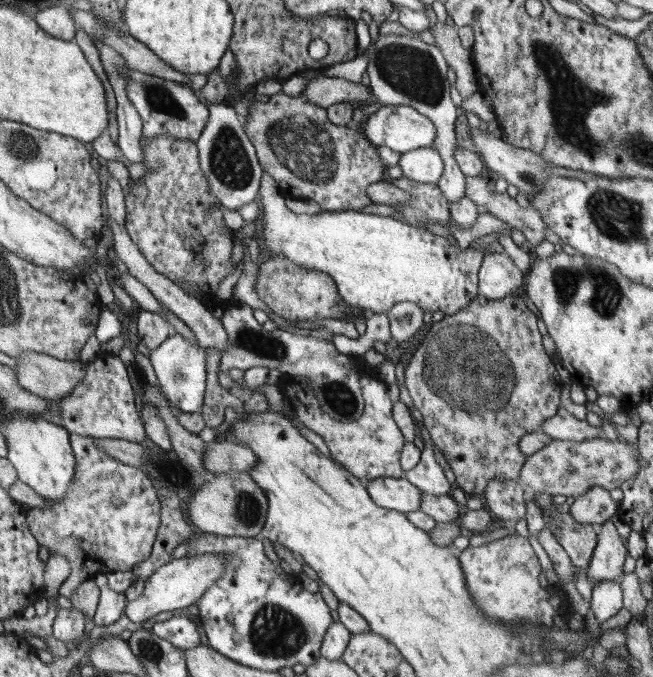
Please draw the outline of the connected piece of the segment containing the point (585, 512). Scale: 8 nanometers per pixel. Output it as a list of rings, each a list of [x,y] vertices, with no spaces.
[[[593,486],[575,498],[575,502],[569,506],[569,512],[579,524],[603,524],[619,510],[619,504],[621,502],[609,498],[609,490]]]

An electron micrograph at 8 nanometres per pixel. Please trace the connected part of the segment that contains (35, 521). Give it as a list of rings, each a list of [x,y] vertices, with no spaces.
[[[73,434],[73,436],[69,436],[69,438],[71,438],[71,450],[75,452],[77,466],[75,466],[75,480],[69,484],[65,498],[63,498],[63,500],[49,500],[49,498],[45,498],[45,502],[47,502],[47,506],[49,506],[51,510],[45,510],[45,508],[41,508],[41,510],[39,510],[39,508],[29,508],[29,512],[27,512],[29,530],[31,530],[31,534],[37,538],[39,546],[47,548],[49,556],[63,556],[63,558],[67,558],[67,562],[69,562],[69,566],[71,566],[71,574],[69,574],[69,578],[67,578],[67,580],[59,586],[59,590],[57,590],[57,594],[63,596],[63,598],[71,598],[71,596],[75,594],[75,590],[79,588],[79,584],[85,582],[87,578],[93,578],[95,574],[131,572],[133,566],[137,566],[139,562],[143,562],[143,558],[149,558],[149,552],[155,550],[155,542],[157,542],[157,540],[155,540],[155,534],[159,534],[159,524],[161,524],[161,502],[159,502],[159,496],[155,496],[155,488],[151,486],[149,478],[145,478],[145,474],[143,474],[141,470],[131,468],[131,466],[127,466],[127,464],[121,464],[119,460],[115,460],[113,456],[109,456],[105,450],[101,450],[101,448],[95,444],[95,438],[91,438],[91,436],[79,436],[79,434]]]

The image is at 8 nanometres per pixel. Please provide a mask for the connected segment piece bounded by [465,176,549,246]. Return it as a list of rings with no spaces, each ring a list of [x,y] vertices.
[[[465,176],[465,198],[473,200],[477,206],[487,206],[491,216],[499,216],[511,228],[519,228],[525,234],[525,240],[533,246],[545,240],[543,232],[549,228],[541,214],[533,208],[521,208],[507,194],[493,194],[487,190],[485,176]]]

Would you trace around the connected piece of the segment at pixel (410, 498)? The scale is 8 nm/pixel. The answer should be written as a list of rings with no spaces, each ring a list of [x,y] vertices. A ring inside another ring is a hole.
[[[387,476],[365,480],[365,488],[377,506],[397,510],[401,514],[419,510],[421,498],[425,494],[405,478],[387,478]]]

